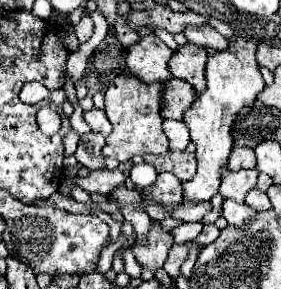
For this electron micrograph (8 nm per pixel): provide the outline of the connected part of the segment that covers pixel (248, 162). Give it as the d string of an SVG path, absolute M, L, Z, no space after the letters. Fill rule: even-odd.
M233 147L229 155L229 169L239 171L239 169L255 169L255 151L247 147Z

